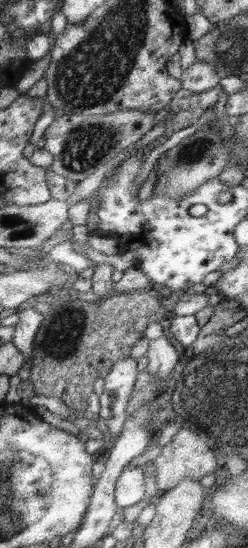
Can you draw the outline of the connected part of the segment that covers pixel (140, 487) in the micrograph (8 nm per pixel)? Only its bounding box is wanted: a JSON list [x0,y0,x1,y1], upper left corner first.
[114,465,146,509]

